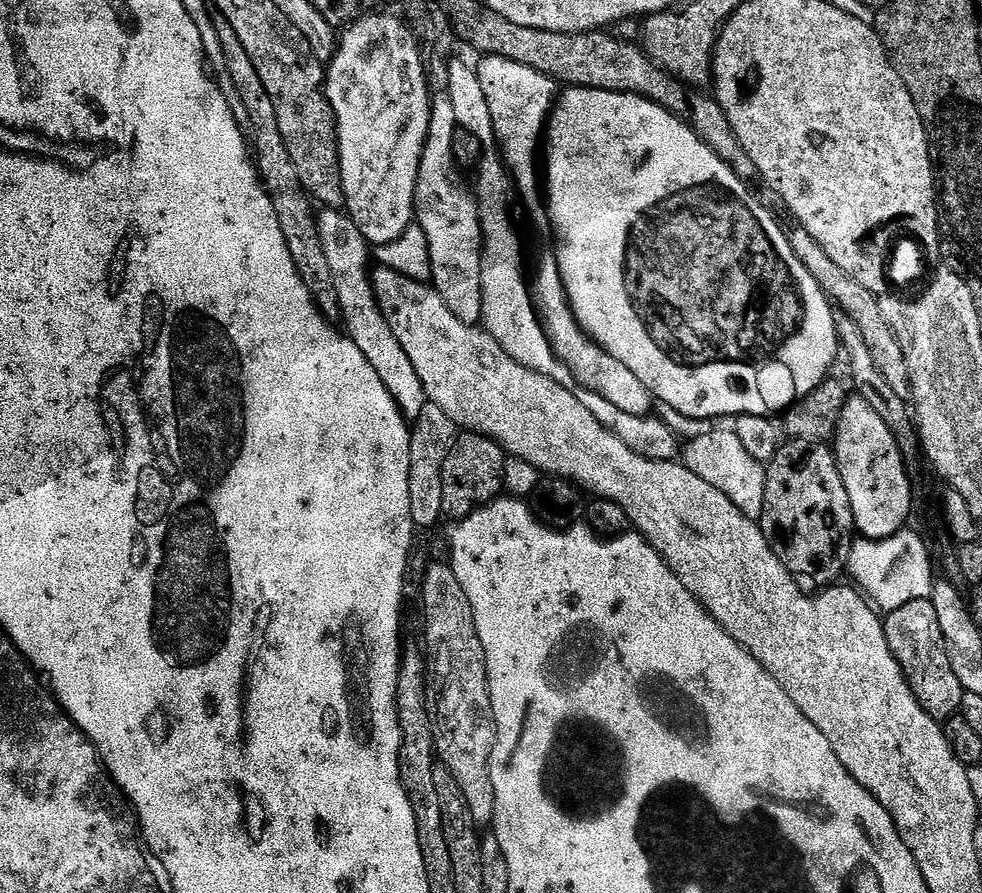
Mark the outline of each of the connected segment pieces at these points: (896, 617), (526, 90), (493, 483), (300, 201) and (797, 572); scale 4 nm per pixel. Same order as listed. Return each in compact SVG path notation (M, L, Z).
M930 598L915 599L914 602L908 602L898 610L894 610L885 615L883 619L884 633L886 634L887 646L894 654L897 662L908 662L910 674L914 684L926 684L928 680L922 680L926 676L918 676L918 672L928 670L930 666L930 686L911 686L916 688L912 696L919 700L923 708L937 720L937 722L946 722L951 719L960 709L963 694L965 692L962 684L954 675L948 654L945 648L942 630L938 622L936 608Z
M485 55L481 60L484 61L480 65L476 64L474 69L482 82L487 105L490 106L497 145L508 144L508 148L524 148L524 152L528 152L528 148L534 148L540 152L546 136L546 125L558 99L557 81L510 58Z
M468 434L457 435L454 443L447 449L447 456L441 468L445 512L455 513L463 518L497 499L505 487L505 471L506 453L496 441L482 435L475 438Z
M219 10L212 14L212 20L216 35L218 35L220 44L222 44L226 72L230 76L240 100L244 103L246 112L248 112L249 120L247 125L250 127L250 136L254 141L257 169L261 176L261 181L268 192L268 197L271 199L275 212L278 214L279 224L282 226L287 246L290 247L291 257L294 258L299 274L306 282L307 288L310 290L316 305L319 306L320 312L330 322L339 321L341 312L338 293L331 276L328 259L326 259L324 248L322 248L318 230L319 221L316 215L314 216L312 208L314 204L301 183L294 160L292 160L284 138L282 138L274 102L272 102L272 98L270 98L270 94L258 74L257 67L254 66L252 59L248 57L248 53L238 39L237 31L234 30L234 26L230 25L230 20Z
M789 439L781 443L772 459L767 461L767 476L765 478L764 512L758 521L764 537L779 558L780 563L788 567L789 572L797 578L805 576L808 580L820 584L816 586L832 586L841 575L845 575L848 567L848 555L854 543L854 528L830 528L830 544L828 550L816 554L810 564L798 562L800 554L800 540L798 538L798 520L800 514L808 508L808 492L814 488L822 476L830 476L830 466L836 465L835 451L827 443L819 440Z

